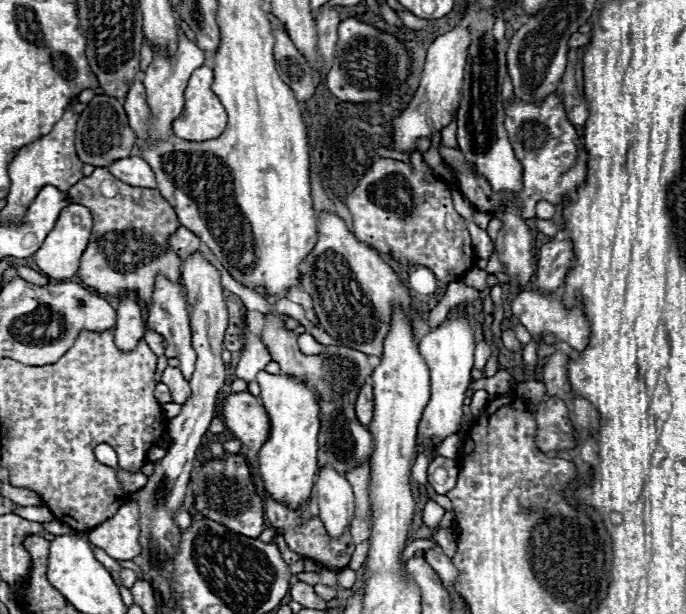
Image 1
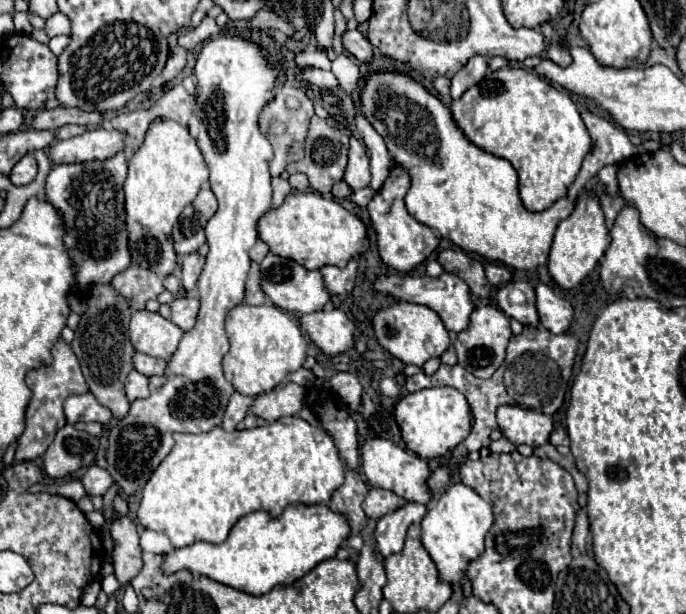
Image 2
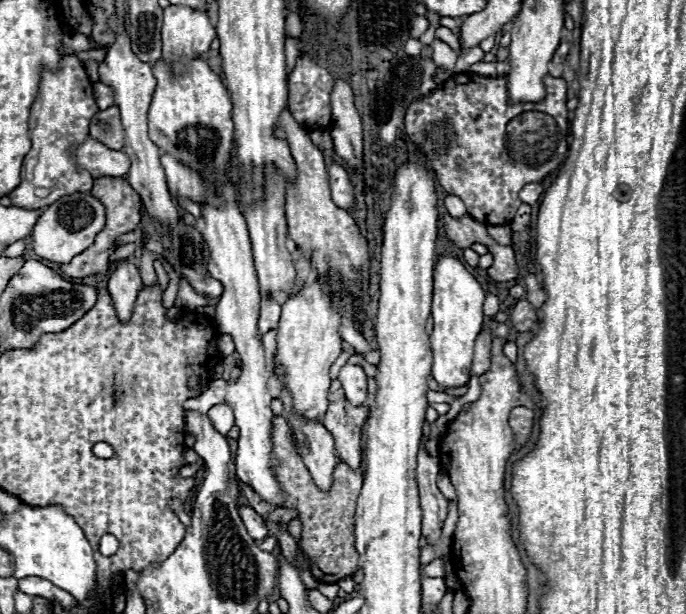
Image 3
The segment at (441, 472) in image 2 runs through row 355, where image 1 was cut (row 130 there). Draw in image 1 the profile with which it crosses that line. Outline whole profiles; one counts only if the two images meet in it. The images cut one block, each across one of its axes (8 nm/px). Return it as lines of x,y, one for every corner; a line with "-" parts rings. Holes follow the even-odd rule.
552,94
542,104
524,104
514,98
510,104
504,104
504,108
504,126
516,158
524,168
524,188
518,194
522,216
534,218
538,202
546,200
550,204
562,204
566,196
574,194
580,186
584,186
588,174
588,154
576,134
576,128
566,118
560,96

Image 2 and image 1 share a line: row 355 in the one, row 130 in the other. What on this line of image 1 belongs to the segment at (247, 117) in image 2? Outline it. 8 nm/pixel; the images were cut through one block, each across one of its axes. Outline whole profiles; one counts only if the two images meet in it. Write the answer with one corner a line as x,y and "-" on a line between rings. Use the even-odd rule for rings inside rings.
200,66
194,70
188,88
186,88
186,104
182,114
174,120
174,134
182,140
204,142
218,138
226,130
226,112
212,92
214,74
210,68

